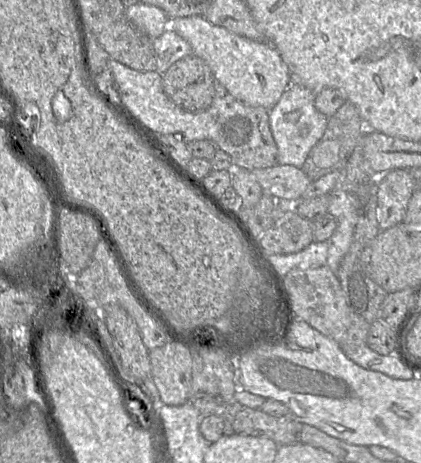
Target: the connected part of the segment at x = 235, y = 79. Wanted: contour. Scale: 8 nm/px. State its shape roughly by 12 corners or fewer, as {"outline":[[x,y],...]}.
{"outline":[[204,16],[169,19],[239,102],[273,108],[291,83],[266,41]]}

